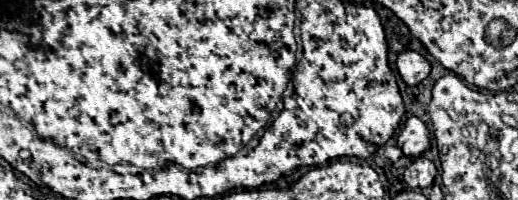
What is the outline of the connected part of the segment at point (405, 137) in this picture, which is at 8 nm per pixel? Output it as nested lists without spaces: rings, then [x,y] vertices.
[[[409,116],[397,142],[405,156],[417,158],[429,148],[429,130],[417,116]]]

